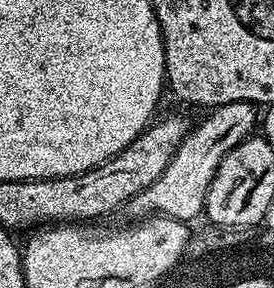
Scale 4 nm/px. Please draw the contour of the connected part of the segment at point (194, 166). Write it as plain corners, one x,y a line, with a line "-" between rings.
247,101
240,103
228,103
227,105
218,105
215,109
209,110
205,114
199,125
195,124
187,133
176,155
164,169
164,175
152,183
140,195
136,195
132,200
126,202
124,213
130,216
130,219
141,219
143,217
152,217
161,215
171,217
177,221
187,223
193,222
193,217
203,212
206,208
206,196
208,187
216,175
216,167
236,147
244,138
251,136
258,123
257,108
248,104

